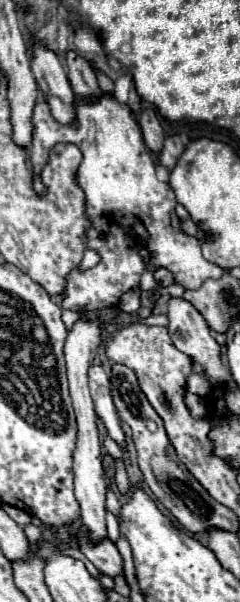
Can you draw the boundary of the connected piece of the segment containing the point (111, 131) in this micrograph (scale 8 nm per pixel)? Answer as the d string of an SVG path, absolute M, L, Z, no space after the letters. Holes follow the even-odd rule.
M104 94L96 104L78 98L76 110L76 122L72 126L60 126L52 118L48 104L38 102L34 108L36 134L30 154L34 190L38 196L44 196L46 192L40 172L48 162L50 146L56 146L58 142L76 144L84 156L76 172L76 184L84 190L84 208L90 220L90 230L86 230L86 248L98 252L100 262L85 271L76 267L68 274L62 308L90 312L114 308L124 292L138 288L144 270L154 272L166 268L172 272L174 282L186 290L198 288L208 278L220 278L224 272L202 256L200 242L180 230L180 220L174 212L176 196L168 184L158 182L154 162L144 148L140 126L130 108L120 104L114 96ZM140 246L148 250L148 260L140 256Z

